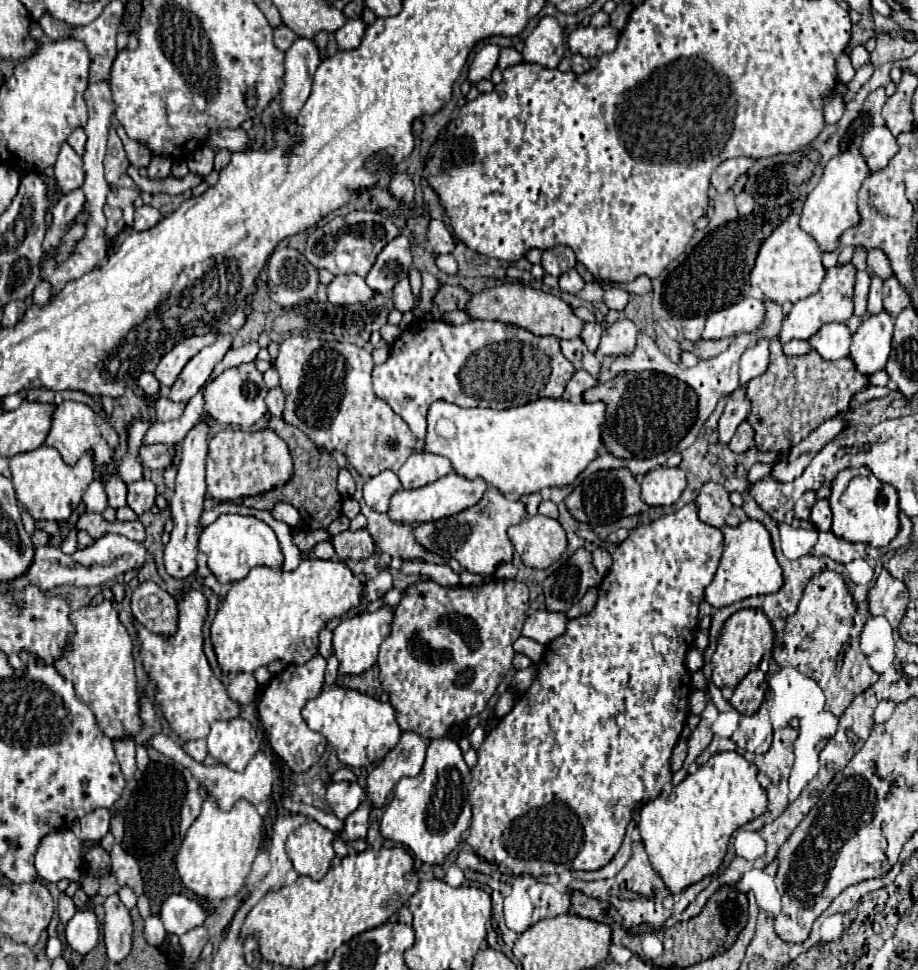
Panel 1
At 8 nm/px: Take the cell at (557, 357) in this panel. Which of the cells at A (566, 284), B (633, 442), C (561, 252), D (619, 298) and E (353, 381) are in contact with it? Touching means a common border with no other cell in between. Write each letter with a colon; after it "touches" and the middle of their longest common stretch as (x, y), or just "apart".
A: apart
B: apart
C: apart
D: apart
E: touches (391, 408)

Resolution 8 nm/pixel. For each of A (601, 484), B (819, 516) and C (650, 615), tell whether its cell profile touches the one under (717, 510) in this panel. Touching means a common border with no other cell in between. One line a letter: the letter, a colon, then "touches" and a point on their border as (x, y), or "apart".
A: apart
B: apart
C: touches (702, 520)

